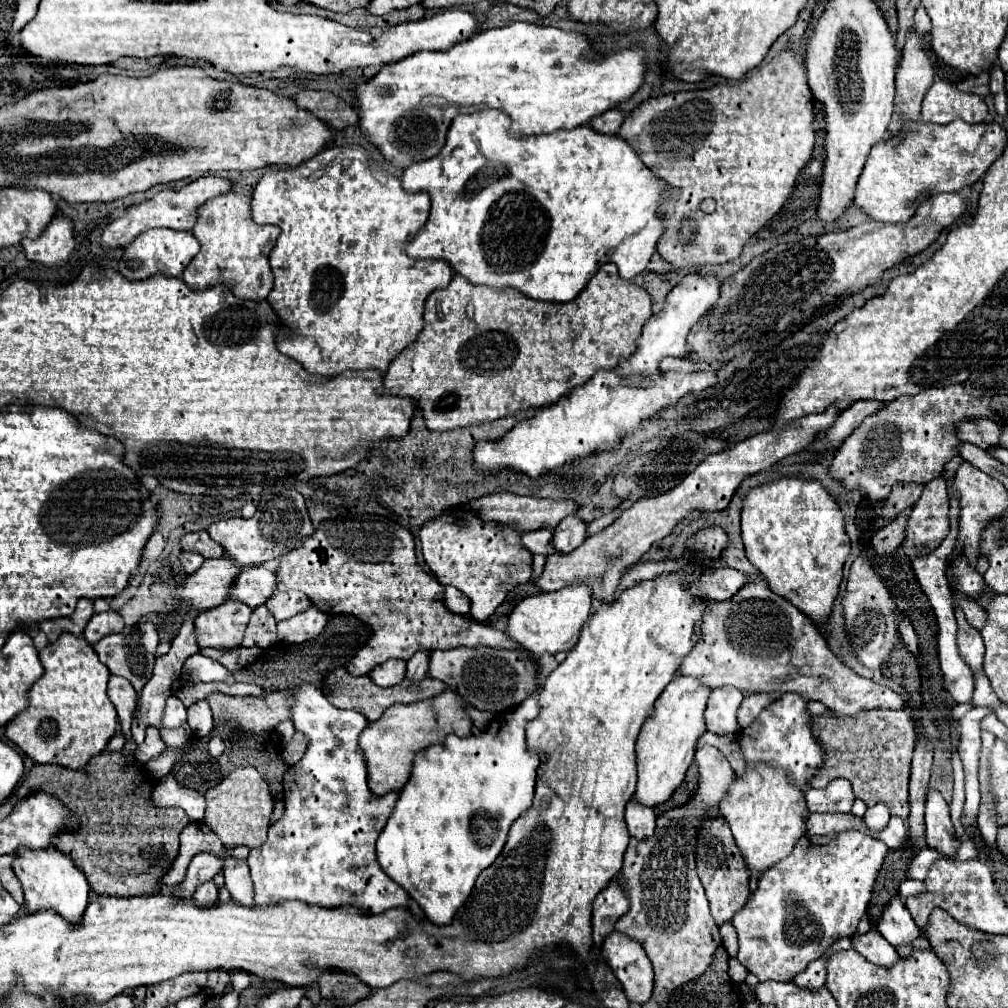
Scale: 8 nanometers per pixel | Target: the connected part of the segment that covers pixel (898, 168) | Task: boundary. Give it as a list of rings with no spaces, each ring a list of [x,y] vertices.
[[[955,119],[947,125],[905,123],[903,137],[881,139],[869,153],[855,187],[853,205],[881,223],[903,223],[911,219],[925,195],[961,191],[973,185],[1007,145],[1005,129],[997,123],[971,125]]]

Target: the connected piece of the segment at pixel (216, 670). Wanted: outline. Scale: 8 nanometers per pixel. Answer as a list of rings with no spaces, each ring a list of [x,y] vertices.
[[[201,653],[197,655],[191,655],[187,661],[185,661],[185,667],[183,667],[183,677],[187,677],[191,683],[199,683],[199,681],[221,681],[221,683],[227,683],[227,685],[235,685],[235,675],[223,667],[219,661],[215,659],[209,659]]]

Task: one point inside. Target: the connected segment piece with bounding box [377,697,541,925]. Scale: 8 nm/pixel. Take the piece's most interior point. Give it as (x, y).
(451, 820)

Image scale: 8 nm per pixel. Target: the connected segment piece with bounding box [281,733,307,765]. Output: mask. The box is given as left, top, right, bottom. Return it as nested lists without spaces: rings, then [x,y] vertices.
[[[295,733],[295,737],[293,737],[293,741],[283,749],[283,761],[287,763],[287,765],[295,765],[301,757],[303,757],[303,753],[305,753],[305,745],[307,745],[307,739],[303,739],[303,735],[299,735],[299,733]]]

